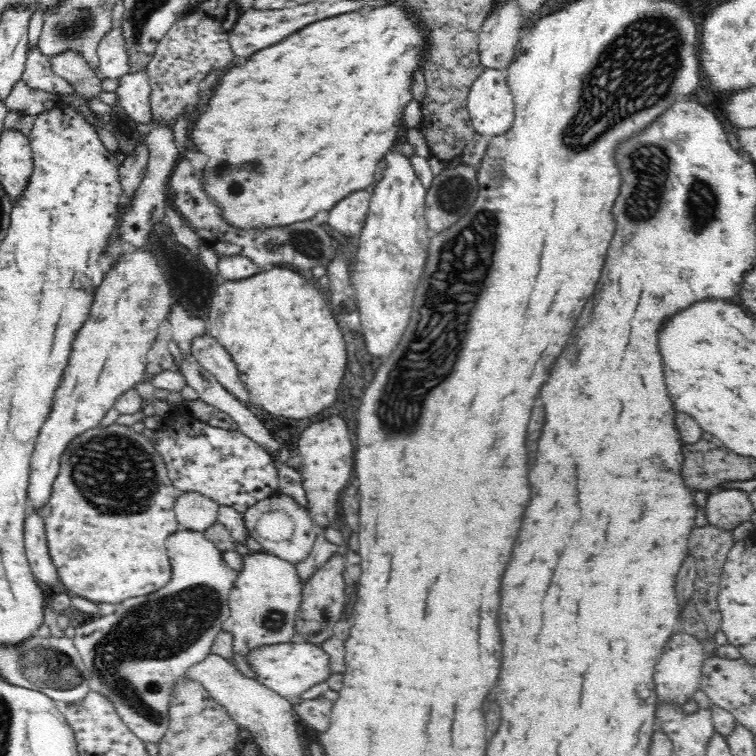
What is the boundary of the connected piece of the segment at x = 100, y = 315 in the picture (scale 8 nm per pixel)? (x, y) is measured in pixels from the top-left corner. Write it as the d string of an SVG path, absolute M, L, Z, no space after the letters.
M148 251L122 253L115 263L104 267L104 278L96 288L90 314L71 342L68 362L54 391L50 414L40 429L31 456L30 509L40 511L48 500L68 443L75 436L100 426L115 400L145 381L146 354L158 336L162 320L171 312L174 298L154 254Z

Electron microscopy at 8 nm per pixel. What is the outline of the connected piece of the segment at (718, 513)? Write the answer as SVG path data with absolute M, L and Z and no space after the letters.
M740 488L720 489L709 494L706 509L708 521L725 530L750 521L755 511L749 493Z

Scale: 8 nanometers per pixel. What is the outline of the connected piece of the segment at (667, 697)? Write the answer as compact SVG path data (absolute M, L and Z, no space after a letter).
M679 629L674 632L656 664L654 680L656 680L659 701L670 701L670 703L674 701L684 705L688 699L692 698L692 694L700 687L704 660L705 654L699 639Z

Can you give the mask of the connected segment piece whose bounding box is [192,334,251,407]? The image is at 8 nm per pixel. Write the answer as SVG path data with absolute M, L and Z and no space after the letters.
M209 334L198 336L192 340L192 353L196 360L206 369L216 380L244 406L250 404L250 394L244 386L244 382L238 376L236 364L230 360L230 354L220 346L216 339Z

